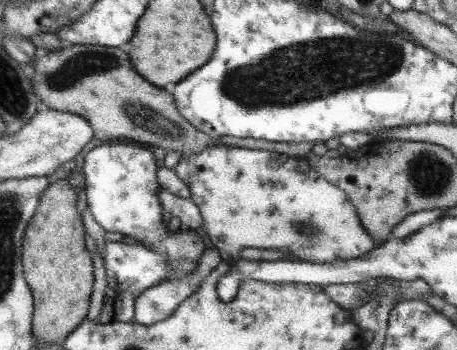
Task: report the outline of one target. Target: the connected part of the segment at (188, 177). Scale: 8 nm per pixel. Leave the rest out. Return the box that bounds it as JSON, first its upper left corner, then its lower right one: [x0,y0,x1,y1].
[173,144,376,263]

